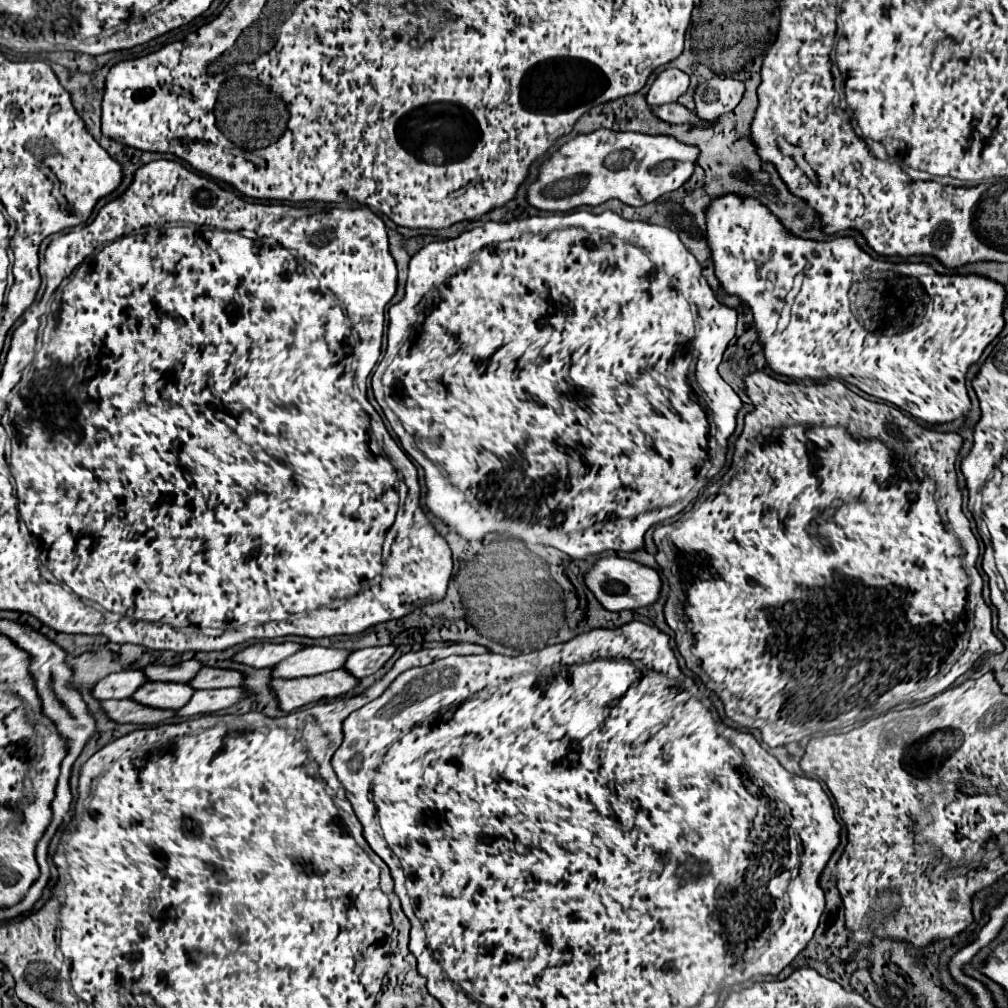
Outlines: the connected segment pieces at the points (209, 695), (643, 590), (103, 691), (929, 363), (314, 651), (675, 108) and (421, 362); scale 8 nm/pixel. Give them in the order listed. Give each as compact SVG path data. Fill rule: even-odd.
M222 688L222 690L198 690L194 692L192 700L176 710L176 716L198 716L198 714L212 714L216 710L228 708L242 700L246 692L242 688Z
M606 556L606 558L600 558L590 570L584 572L584 584L606 610L620 612L620 610L634 610L634 608L652 604L660 594L662 582L658 572L650 566L638 564L634 560L620 558L620 556Z
M122 670L116 674L108 674L100 678L94 688L92 696L96 700L108 700L108 698L130 698L136 688L146 684L146 678L138 670Z
M736 194L714 200L706 212L706 220L716 276L728 294L744 298L750 310L756 310L754 320L764 344L764 356L774 372L812 380L838 376L928 424L950 422L970 410L970 398L964 386L966 372L1004 328L1006 294L998 282L974 274L942 276L928 264L874 260L852 238L832 238L830 242L800 240L788 234L780 220L758 200ZM798 274L802 274L802 288L796 296L790 324L784 332L776 334L786 294Z
M320 646L302 648L300 652L288 656L288 660L272 666L270 676L272 678L302 678L302 676L332 672L336 668L342 668L348 654L350 652L346 650L320 648Z
M672 102L672 104L664 104L664 106L654 106L652 114L658 116L662 122L670 122L670 124L682 124L682 122L692 122L692 124L704 124L704 120L700 120L694 112L682 108L680 104Z
M616 212L532 216L506 224L486 222L484 226L464 232L454 240L432 242L414 254L408 268L406 296L400 304L389 308L388 314L387 349L371 380L374 396L406 454L412 456L426 472L426 506L436 518L442 518L466 540L478 540L488 532L510 534L520 538L524 544L548 544L562 550L570 558L580 560L602 552L632 552L644 546L644 534L652 524L674 518L695 501L700 490L702 492L708 484L704 482L709 481L708 475L718 474L726 461L728 436L736 428L736 412L742 408L742 400L720 378L716 368L728 342L734 338L738 312L716 300L712 288L702 276L702 266L670 228L646 222L630 222L620 218Z

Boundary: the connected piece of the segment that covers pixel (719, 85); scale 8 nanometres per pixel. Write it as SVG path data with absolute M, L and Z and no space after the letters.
M714 76L694 88L694 112L704 120L714 120L720 114L734 110L744 96L744 84L734 78Z

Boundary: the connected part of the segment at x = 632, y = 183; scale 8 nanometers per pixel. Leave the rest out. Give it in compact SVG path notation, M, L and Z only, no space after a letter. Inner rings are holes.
M596 130L576 136L562 144L538 168L538 178L526 188L526 200L536 210L570 212L578 206L598 206L610 198L618 198L628 206L644 206L666 192L680 188L692 174L698 148L686 146L672 136L646 136L636 132ZM616 150L632 152L626 168L608 170L604 160Z

